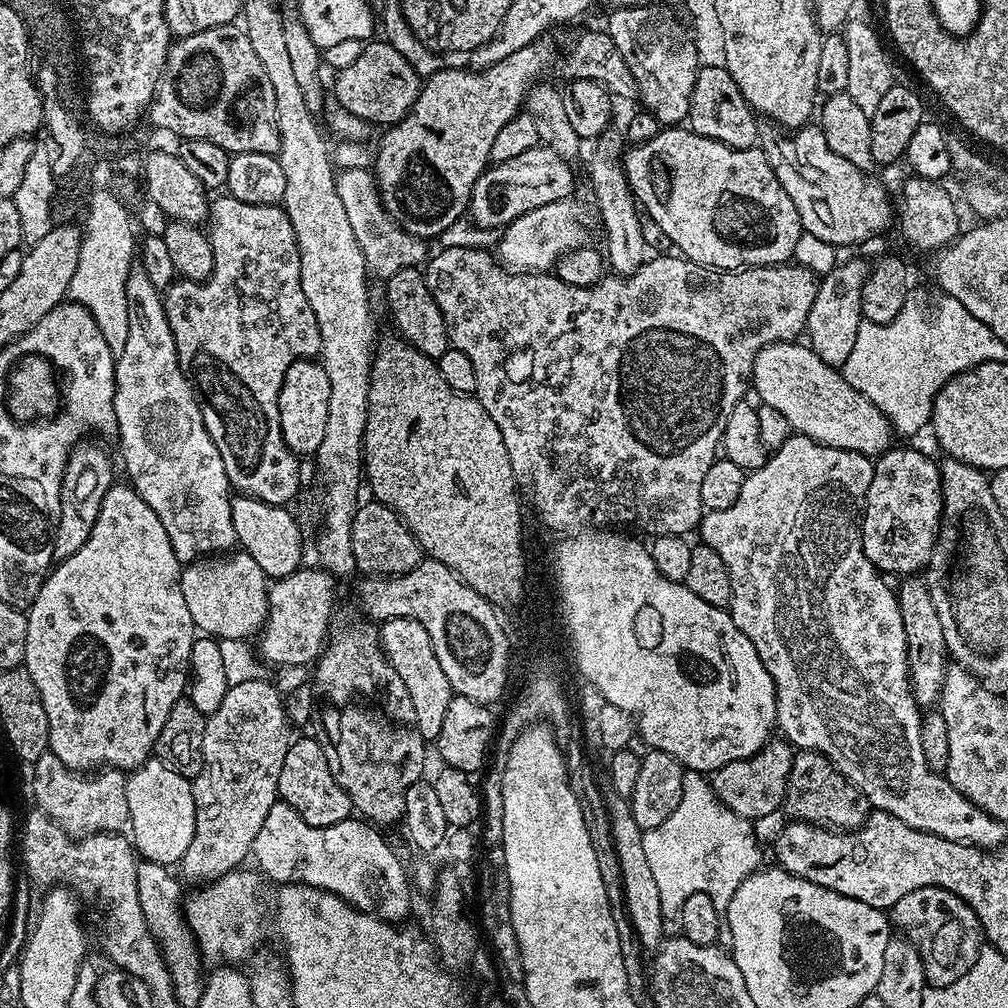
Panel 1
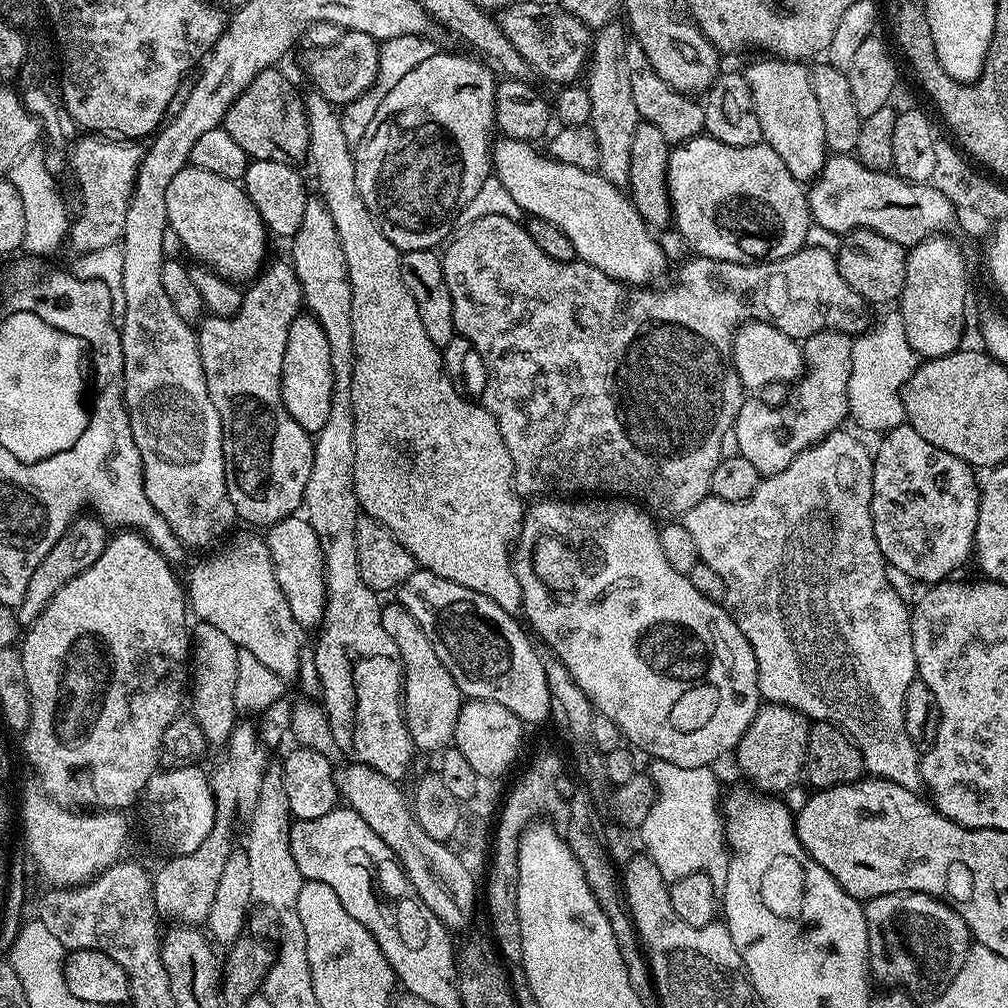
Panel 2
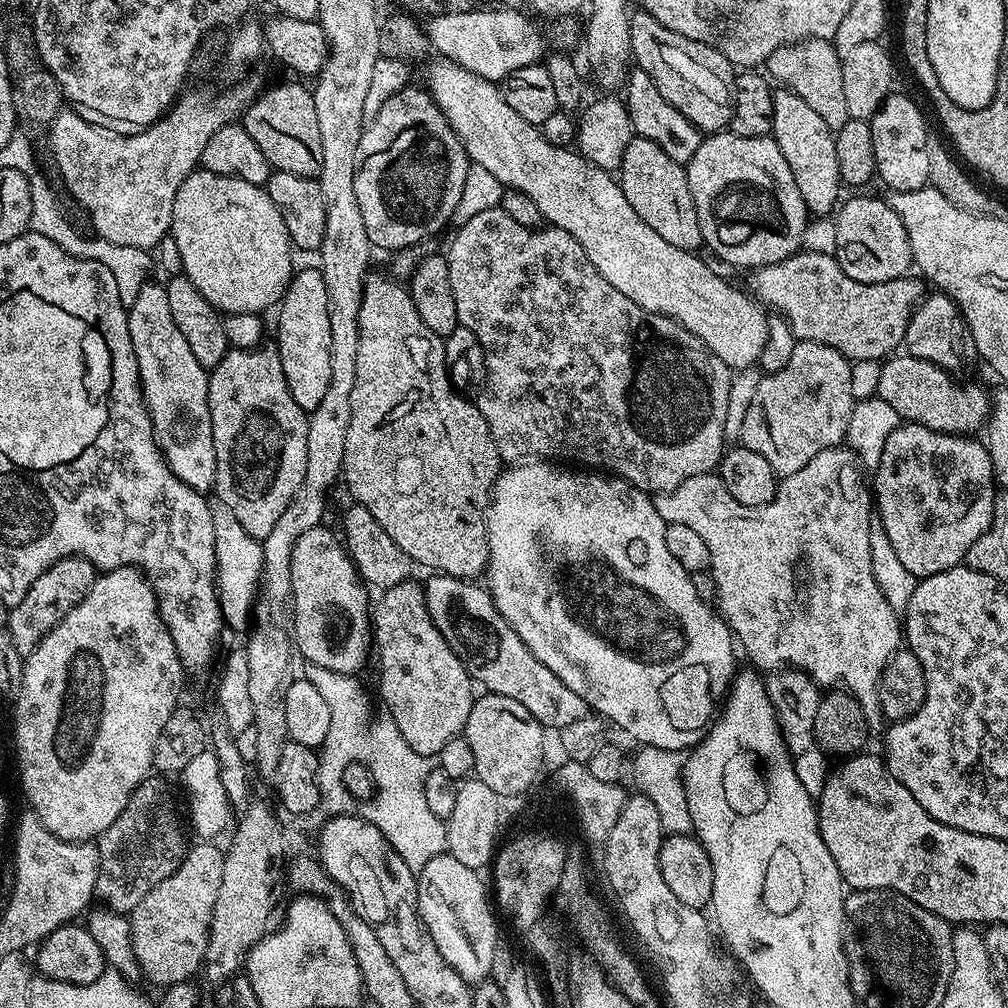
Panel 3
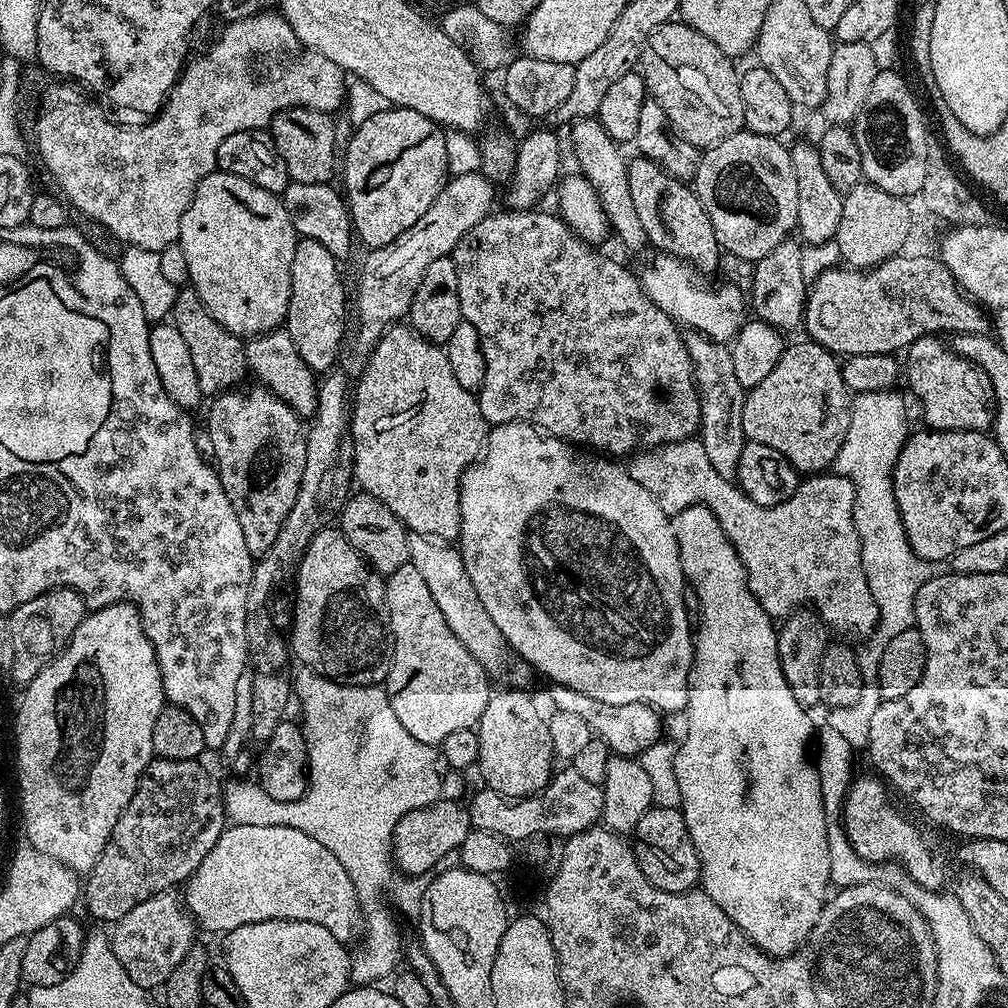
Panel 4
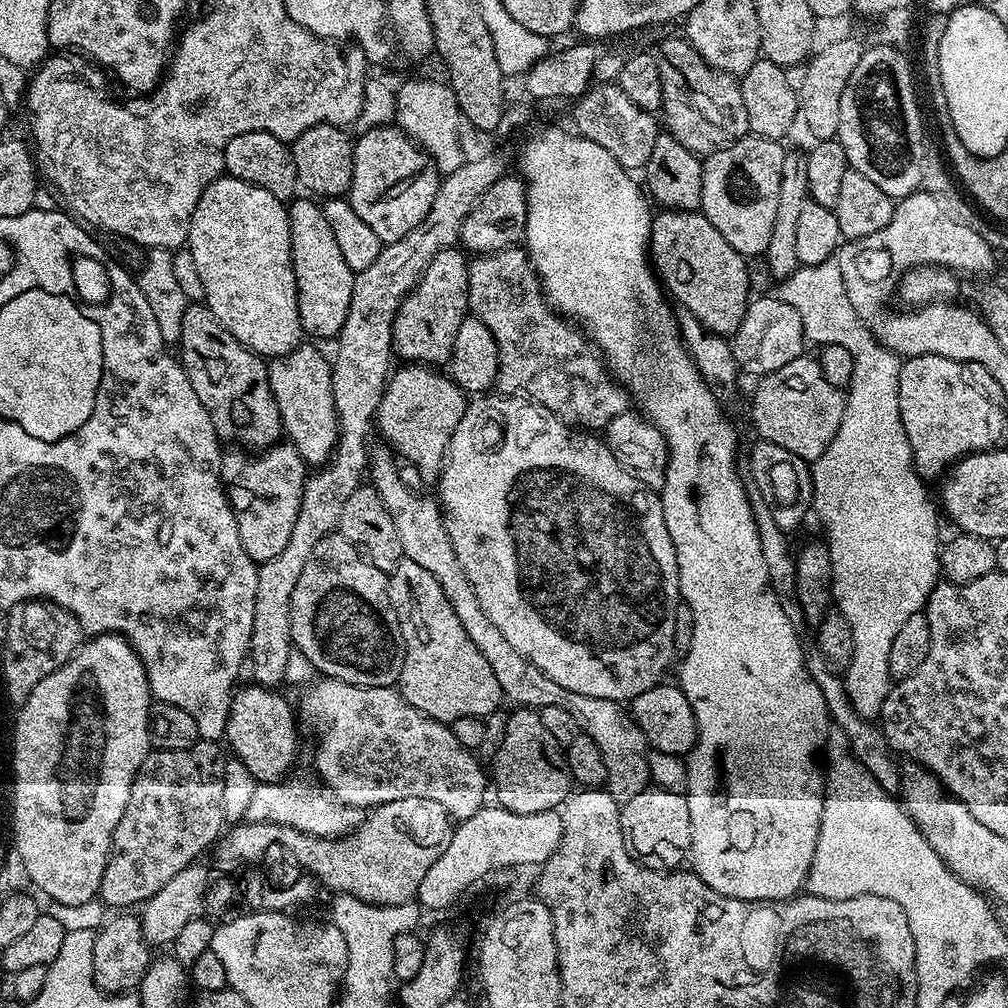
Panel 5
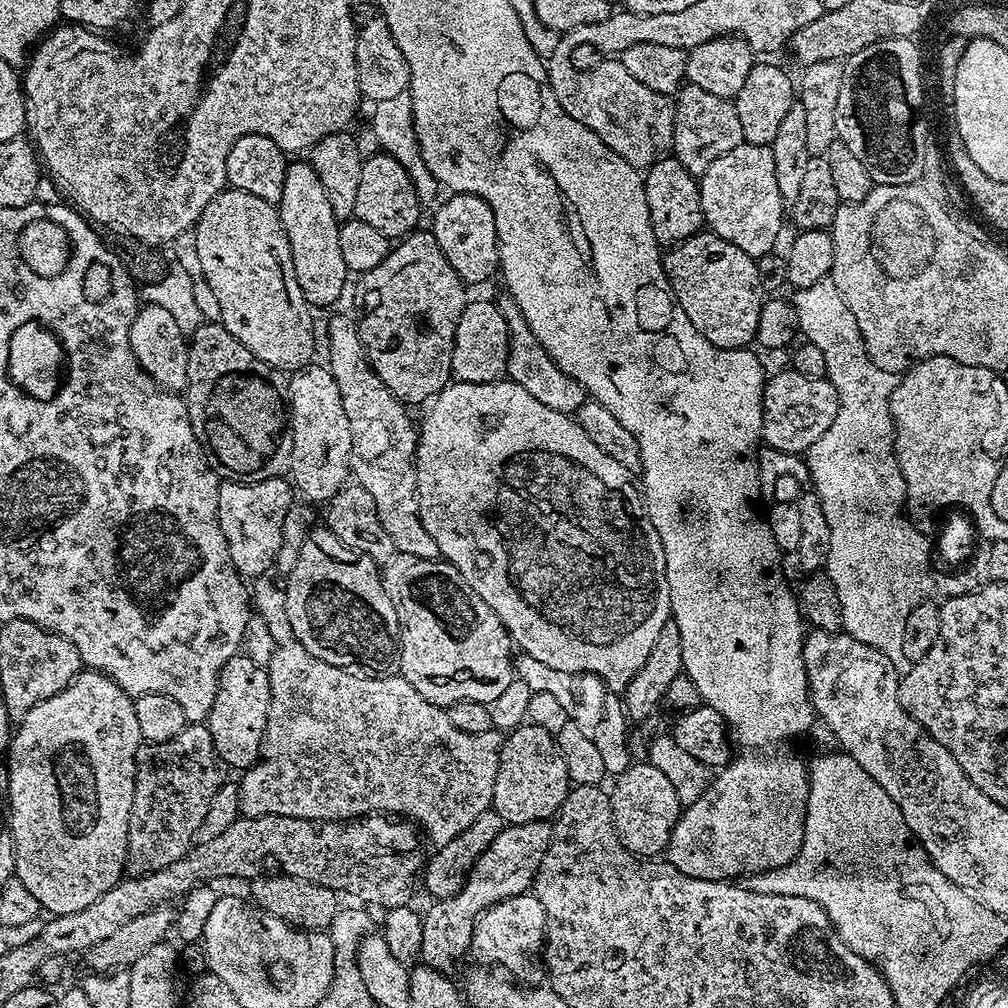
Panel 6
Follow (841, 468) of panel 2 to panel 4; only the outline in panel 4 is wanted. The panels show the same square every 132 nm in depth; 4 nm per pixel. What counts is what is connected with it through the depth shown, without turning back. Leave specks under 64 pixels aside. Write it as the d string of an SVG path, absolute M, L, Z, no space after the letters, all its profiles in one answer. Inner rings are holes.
M699 438L637 451L627 461L626 467L630 478L634 478L634 482L638 482L638 486L642 486L642 490L646 490L650 498L658 502L658 506L662 506L668 517L674 518L682 510L696 504L711 510L714 518L718 518L722 530L726 530L738 558L748 571L748 585L754 598L768 616L788 618L801 606L811 606L824 627L833 633L868 637L875 633L880 615L874 594L870 594L866 570L862 566L862 546L858 526L854 522L856 487L850 478L837 474L809 475L789 500L767 508L755 504L731 479L722 477L714 470Z

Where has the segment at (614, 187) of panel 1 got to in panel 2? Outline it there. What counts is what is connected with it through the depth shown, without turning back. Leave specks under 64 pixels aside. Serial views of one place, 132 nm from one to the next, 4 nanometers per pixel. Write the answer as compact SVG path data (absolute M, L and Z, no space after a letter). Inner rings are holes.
M621 23L607 24L595 33L586 74L586 87L591 104L589 125L598 142L598 171L612 185L624 188L629 180L631 139L634 138L634 130L642 121L634 98L631 97L630 70L627 69L626 61L626 46L630 43L628 32L619 24Z

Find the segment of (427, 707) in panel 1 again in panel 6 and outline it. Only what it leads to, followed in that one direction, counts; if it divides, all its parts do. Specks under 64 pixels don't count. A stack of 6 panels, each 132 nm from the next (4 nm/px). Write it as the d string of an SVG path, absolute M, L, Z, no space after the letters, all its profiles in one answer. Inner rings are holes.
M398 554L389 564L383 565L382 575L386 586L386 594L390 594L390 602L394 602L394 610L398 614L398 622L400 623L398 672L399 675L406 678L406 682L410 682L410 686L414 686L414 690L418 690L418 694L422 694L422 698L439 704L445 710L454 702L462 702L463 700L482 702L488 705L494 698L498 698L498 694L502 694L502 690L506 690L506 686L510 686L510 682L514 678L514 645L512 638L508 635L506 626L498 618L498 614L494 614L494 610L490 610L490 606L486 606L482 594L477 594L474 586L470 586L470 582L466 582L466 578L462 578L462 574L451 562L443 558L431 560L430 558L416 558Z

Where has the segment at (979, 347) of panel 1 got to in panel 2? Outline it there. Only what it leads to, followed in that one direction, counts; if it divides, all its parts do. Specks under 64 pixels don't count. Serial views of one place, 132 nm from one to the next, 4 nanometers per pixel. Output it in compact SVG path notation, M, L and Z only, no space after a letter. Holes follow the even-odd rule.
M898 318L884 320L877 326L876 332L872 331L865 331L852 341L849 417L868 432L886 434L890 429L899 428L905 423L903 390L917 370L920 360L910 342L906 342L906 330Z

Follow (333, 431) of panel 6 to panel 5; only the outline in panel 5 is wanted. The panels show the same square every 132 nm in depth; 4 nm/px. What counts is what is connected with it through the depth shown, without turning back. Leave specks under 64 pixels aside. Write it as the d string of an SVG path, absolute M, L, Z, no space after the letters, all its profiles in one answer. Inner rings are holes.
M301 342L285 356L277 356L268 364L270 390L278 402L280 419L284 422L287 439L298 450L305 465L323 466L328 463L338 438L338 418L334 410L332 366L312 342Z

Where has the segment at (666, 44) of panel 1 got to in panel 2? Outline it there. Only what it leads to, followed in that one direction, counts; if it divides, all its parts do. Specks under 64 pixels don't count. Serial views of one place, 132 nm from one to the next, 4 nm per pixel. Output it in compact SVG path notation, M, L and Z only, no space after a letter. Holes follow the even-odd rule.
M634 42L626 46L627 69L630 70L631 97L643 123L656 127L669 146L679 146L704 132L704 105L699 99L670 87L650 66L646 50Z

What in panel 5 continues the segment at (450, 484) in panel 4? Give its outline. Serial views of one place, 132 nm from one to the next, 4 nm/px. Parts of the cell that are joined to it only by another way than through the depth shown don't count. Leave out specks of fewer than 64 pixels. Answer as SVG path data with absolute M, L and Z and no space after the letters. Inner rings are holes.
M411 362L405 363L404 368L400 368L389 375L384 392L380 395L380 405L376 407L374 417L375 427L380 428L380 432L385 436L387 447L401 461L409 460L414 467L420 471L420 476L424 480L435 481L440 475L440 470L444 466L444 457L448 455L448 443L462 418L466 407L466 393L457 386L447 375L439 376L439 371L428 366L421 366Z

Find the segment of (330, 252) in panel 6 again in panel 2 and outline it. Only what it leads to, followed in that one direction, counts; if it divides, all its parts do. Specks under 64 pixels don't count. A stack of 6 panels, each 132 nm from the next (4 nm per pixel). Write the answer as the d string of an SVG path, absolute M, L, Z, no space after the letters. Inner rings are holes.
M311 314L296 316L290 326L290 334L286 338L286 354L282 358L280 389L282 402L286 410L290 410L290 418L294 418L302 430L315 434L322 430L322 426L326 426L332 401L330 345L322 326Z

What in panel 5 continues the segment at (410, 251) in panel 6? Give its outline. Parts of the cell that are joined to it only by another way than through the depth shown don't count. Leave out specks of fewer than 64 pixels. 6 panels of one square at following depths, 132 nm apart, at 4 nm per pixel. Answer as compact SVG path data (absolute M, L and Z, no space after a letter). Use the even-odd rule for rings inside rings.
M453 246L434 254L407 298L400 303L392 326L392 351L401 361L421 366L447 365L452 359L458 326L469 315L468 266L470 260L459 247Z

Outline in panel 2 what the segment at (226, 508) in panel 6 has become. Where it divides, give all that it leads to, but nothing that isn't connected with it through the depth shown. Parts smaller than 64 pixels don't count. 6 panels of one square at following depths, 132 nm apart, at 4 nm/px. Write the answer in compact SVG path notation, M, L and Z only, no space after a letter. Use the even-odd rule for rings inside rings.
M287 259L276 260L267 265L260 275L251 281L252 288L245 287L240 297L240 309L232 316L205 315L199 321L196 341L200 347L200 357L202 358L202 370L206 378L206 390L210 394L210 402L214 402L214 407L218 409L218 418L222 422L222 450L224 451L224 469L226 470L226 490L230 502L234 506L237 517L248 524L264 524L271 526L285 520L288 516L297 515L301 511L304 502L304 491L306 482L310 482L310 470L314 462L314 440L294 418L290 418L290 410L282 402L282 390L280 389L280 379L282 378L282 358L286 354L286 338L290 334L290 326L296 316L302 312L302 297L300 282L295 276L295 270Z

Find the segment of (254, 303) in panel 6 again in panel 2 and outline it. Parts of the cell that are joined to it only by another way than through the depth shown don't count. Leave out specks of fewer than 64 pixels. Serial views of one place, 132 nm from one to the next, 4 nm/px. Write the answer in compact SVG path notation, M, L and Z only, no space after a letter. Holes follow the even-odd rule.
M191 166L178 170L178 174L170 178L170 186L166 186L166 214L168 226L174 230L174 234L178 234L184 252L192 255L193 261L211 268L222 279L229 282L248 282L259 276L265 267L264 255L268 252L270 233L258 210L254 210L254 204L237 181L218 178L218 174L210 174L210 170L198 170Z

